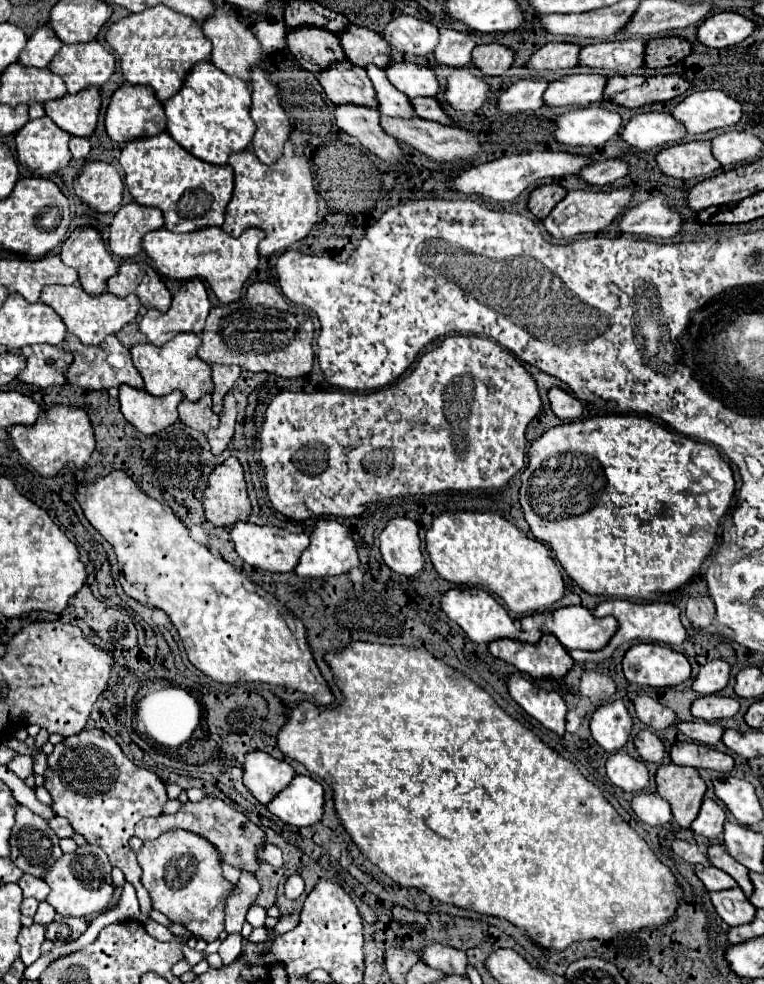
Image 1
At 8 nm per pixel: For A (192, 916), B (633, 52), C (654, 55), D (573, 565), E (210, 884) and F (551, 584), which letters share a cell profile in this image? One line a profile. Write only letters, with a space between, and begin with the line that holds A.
A E
B
C
D
F

